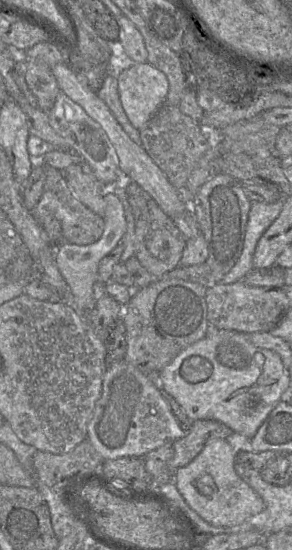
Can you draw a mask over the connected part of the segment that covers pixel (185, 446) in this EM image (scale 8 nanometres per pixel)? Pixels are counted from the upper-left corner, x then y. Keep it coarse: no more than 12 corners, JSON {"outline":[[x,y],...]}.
{"outline":[[212,419],[193,421],[172,443],[169,470],[191,462],[206,443],[236,440],[232,429]]}

